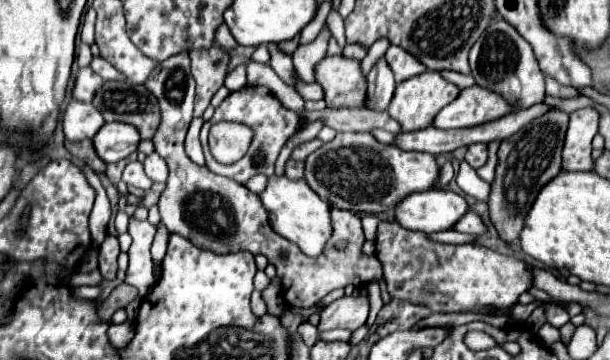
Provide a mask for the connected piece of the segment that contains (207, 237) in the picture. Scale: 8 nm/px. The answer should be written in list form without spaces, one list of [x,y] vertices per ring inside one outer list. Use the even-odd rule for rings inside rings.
[[[173,55],[165,61],[161,61],[153,75],[145,81],[145,87],[159,99],[161,107],[161,125],[153,137],[155,151],[167,161],[169,165],[169,179],[167,179],[167,189],[163,191],[159,199],[159,211],[161,211],[161,221],[169,231],[181,233],[187,237],[191,243],[195,243],[201,249],[211,249],[217,253],[231,253],[231,251],[251,251],[253,255],[263,253],[275,267],[277,275],[283,279],[283,299],[289,307],[313,307],[319,299],[323,299],[327,293],[335,289],[345,289],[345,287],[365,287],[369,283],[381,283],[383,281],[383,271],[381,271],[381,261],[375,255],[365,255],[363,243],[365,235],[361,231],[361,217],[353,211],[343,211],[343,209],[331,209],[331,219],[333,219],[333,237],[325,245],[325,251],[319,257],[307,257],[303,251],[297,251],[295,243],[289,243],[287,239],[281,239],[281,235],[273,235],[273,229],[269,227],[269,219],[265,215],[265,207],[261,207],[261,197],[251,193],[245,185],[225,179],[221,175],[215,175],[207,167],[199,167],[193,163],[187,153],[185,153],[185,133],[187,127],[193,119],[193,105],[195,105],[195,79],[189,71],[189,55]],[[339,241],[345,241],[345,249],[337,249],[335,245]]]

